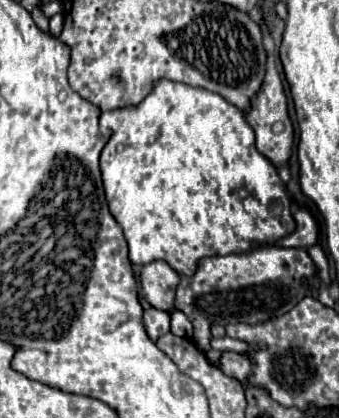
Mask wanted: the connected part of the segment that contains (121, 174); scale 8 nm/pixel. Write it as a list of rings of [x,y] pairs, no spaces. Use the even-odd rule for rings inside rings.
[[[159,81],[153,89],[153,93],[149,93],[149,97],[145,97],[135,109],[113,109],[113,111],[105,111],[101,113],[101,123],[107,125],[113,135],[107,141],[105,149],[101,151],[101,177],[103,177],[103,187],[105,187],[105,197],[109,203],[109,211],[111,215],[117,219],[117,223],[123,227],[127,245],[129,245],[129,259],[133,265],[147,265],[151,261],[167,261],[179,275],[193,275],[197,271],[197,263],[203,257],[211,257],[217,253],[227,253],[227,251],[235,251],[235,253],[243,253],[249,251],[253,247],[265,245],[265,243],[275,243],[279,239],[283,239],[285,235],[293,233],[295,229],[295,219],[291,215],[291,201],[289,195],[285,193],[285,187],[277,175],[277,169],[269,163],[267,157],[263,157],[257,149],[255,149],[255,133],[249,127],[249,123],[245,121],[243,113],[227,103],[221,95],[211,93],[207,89],[197,89],[185,83],[173,83],[173,81]],[[253,199],[255,209],[251,211],[247,205]]]

